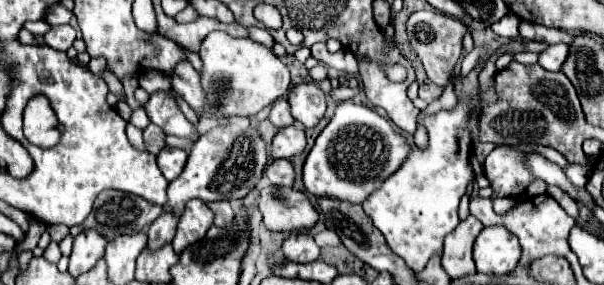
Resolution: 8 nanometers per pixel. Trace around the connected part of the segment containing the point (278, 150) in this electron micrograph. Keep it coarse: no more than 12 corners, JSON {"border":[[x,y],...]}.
{"border":[[289,125],[277,131],[273,159],[289,159],[305,149],[303,129]]}

